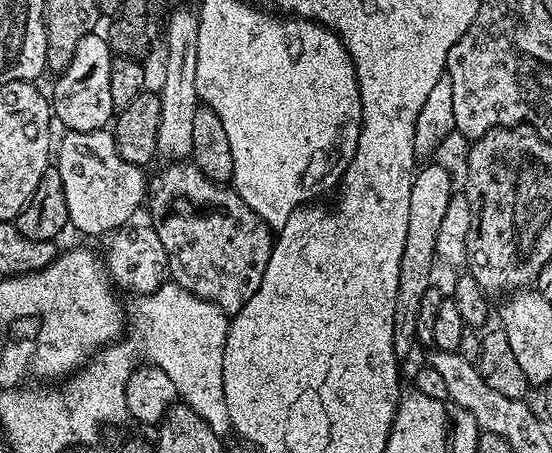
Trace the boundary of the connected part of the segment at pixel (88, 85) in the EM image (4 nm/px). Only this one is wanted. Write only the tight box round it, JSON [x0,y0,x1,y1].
[52,32,116,133]

